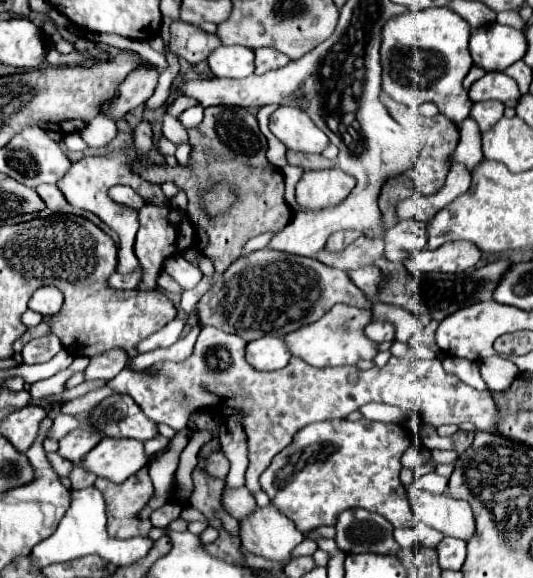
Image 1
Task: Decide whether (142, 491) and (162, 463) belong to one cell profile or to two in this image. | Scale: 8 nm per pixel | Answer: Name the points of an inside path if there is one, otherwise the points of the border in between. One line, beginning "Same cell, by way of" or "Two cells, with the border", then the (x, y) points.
Two cells, with the border (147, 466), (155, 493), (143, 510), (138, 513), (137, 518), (148, 521)

